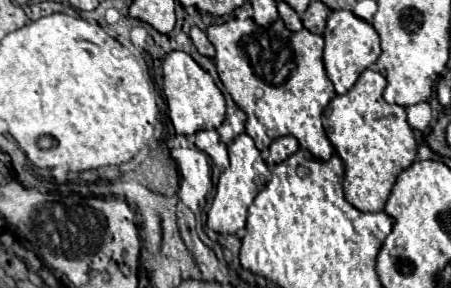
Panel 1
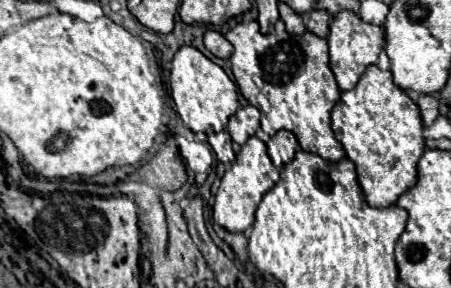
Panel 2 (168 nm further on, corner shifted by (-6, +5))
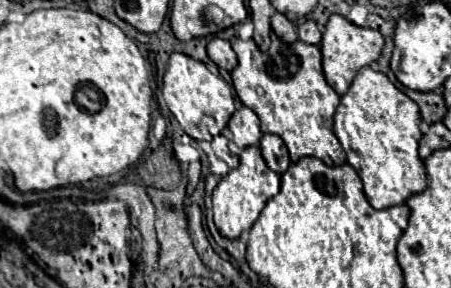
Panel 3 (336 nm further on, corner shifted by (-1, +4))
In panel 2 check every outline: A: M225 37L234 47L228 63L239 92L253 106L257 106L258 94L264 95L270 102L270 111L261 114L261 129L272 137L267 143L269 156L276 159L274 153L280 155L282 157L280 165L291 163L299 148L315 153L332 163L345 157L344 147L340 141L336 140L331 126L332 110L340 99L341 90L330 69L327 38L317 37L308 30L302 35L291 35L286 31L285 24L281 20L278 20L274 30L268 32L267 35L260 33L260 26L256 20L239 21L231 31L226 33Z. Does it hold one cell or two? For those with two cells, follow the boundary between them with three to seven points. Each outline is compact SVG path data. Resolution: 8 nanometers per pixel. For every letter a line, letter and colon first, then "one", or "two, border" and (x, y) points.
A: two, border (271, 136), (280, 129), (288, 130), (295, 137), (299, 147)

